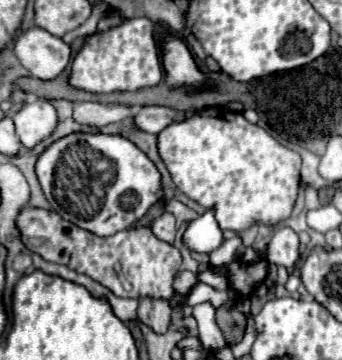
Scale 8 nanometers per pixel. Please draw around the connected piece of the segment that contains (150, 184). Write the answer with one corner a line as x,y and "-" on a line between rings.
70,133
52,141
36,161
36,175
52,211
100,237
114,235
116,231
136,225
136,221
156,203
160,189
160,173
154,163
132,141
124,139
122,135
108,133

